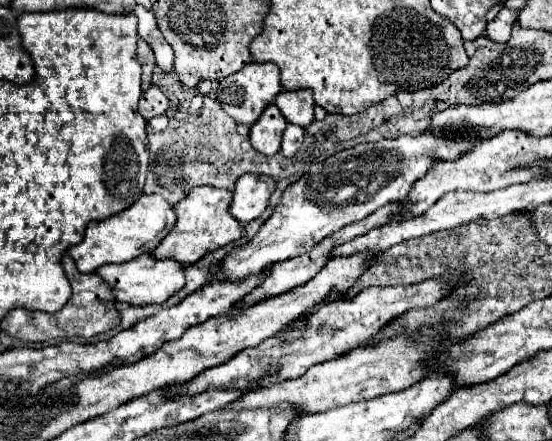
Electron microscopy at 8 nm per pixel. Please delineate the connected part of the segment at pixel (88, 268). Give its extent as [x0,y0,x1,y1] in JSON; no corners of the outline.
[68,194,176,272]

